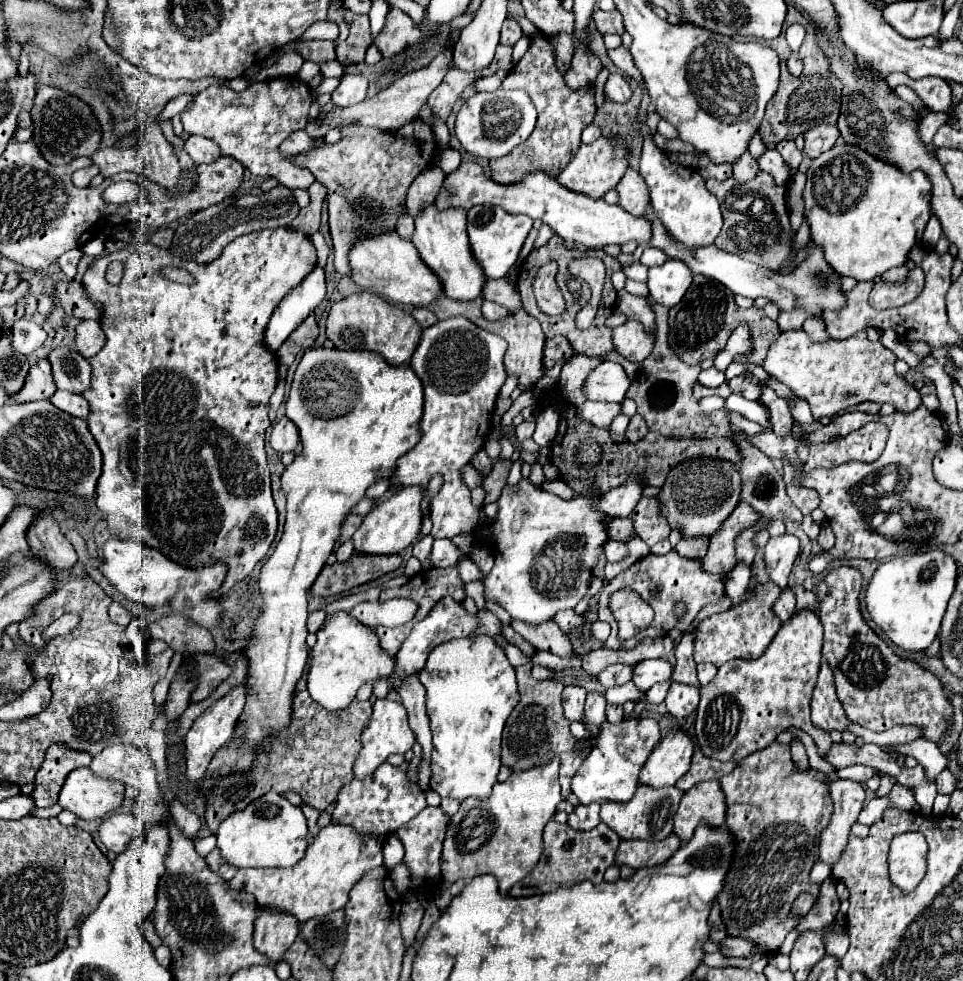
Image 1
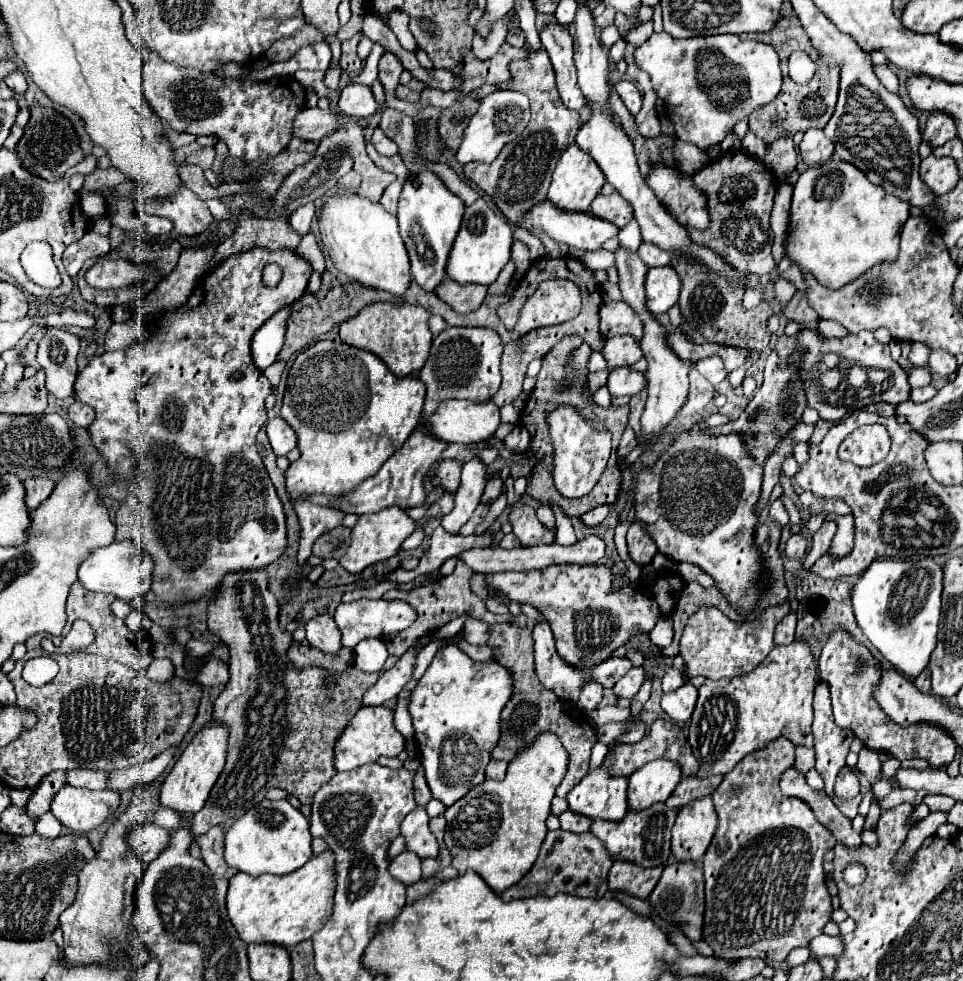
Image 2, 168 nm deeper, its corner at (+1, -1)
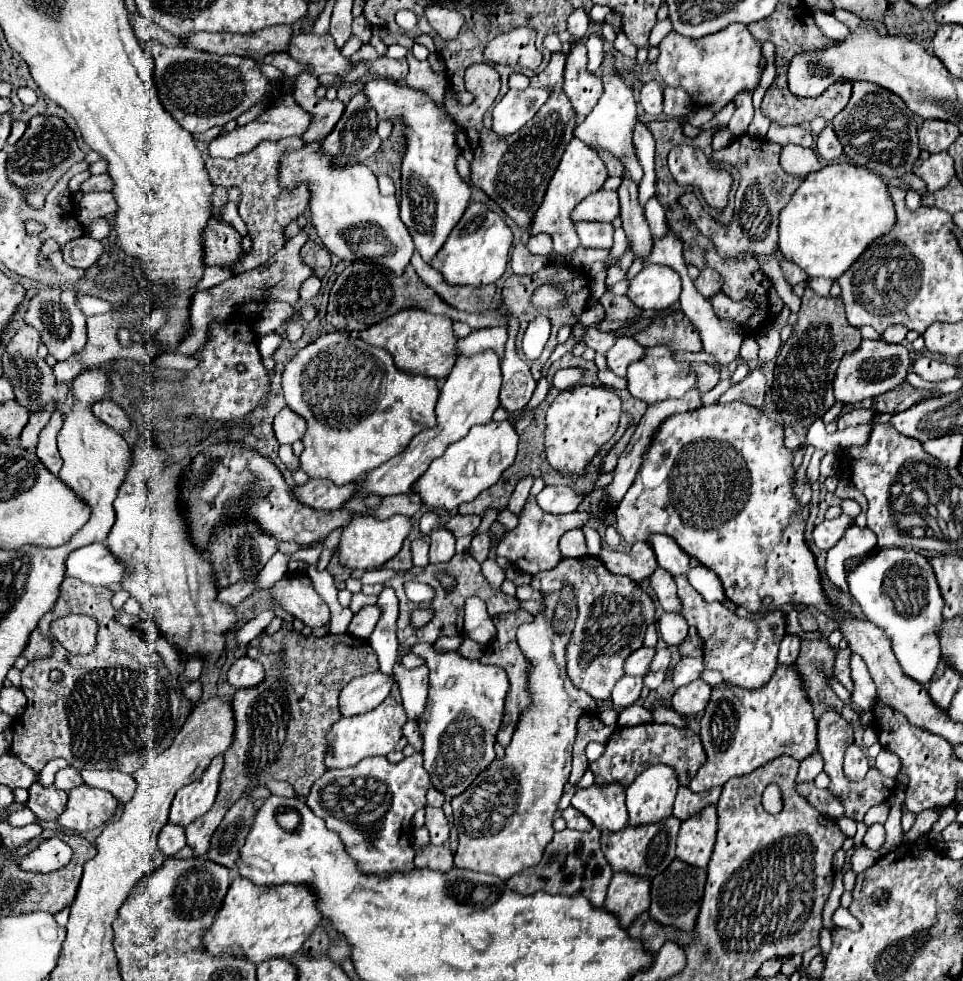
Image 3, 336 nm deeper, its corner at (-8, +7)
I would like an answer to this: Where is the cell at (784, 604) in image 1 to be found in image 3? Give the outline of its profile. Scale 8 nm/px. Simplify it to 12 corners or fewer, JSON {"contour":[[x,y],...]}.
{"contour":[[785,635],[779,665],[795,665],[801,639]]}

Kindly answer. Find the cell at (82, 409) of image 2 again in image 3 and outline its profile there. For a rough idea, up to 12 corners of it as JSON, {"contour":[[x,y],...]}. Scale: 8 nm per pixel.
{"contour":[[99,401],[93,413],[117,433],[131,427],[131,419],[115,401]]}

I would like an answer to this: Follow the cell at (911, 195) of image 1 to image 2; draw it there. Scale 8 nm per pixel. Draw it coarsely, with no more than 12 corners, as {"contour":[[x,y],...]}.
{"contour":[[842,159],[794,183],[786,255],[840,289],[894,261],[910,203]]}

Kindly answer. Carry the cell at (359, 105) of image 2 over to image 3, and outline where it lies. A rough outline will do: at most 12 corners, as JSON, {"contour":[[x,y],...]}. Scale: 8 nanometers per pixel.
{"contour":[[409,85],[363,89],[405,119],[401,221],[431,261],[471,191],[455,119]]}

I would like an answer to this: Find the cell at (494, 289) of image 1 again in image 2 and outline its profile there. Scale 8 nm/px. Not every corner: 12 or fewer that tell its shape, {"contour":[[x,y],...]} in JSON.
{"contour":[[442,283],[436,295],[460,313],[478,309],[486,287]]}

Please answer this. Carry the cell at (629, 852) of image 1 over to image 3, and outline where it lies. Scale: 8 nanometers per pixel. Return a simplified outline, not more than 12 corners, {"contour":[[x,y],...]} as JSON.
{"contour":[[615,873],[605,911],[627,929],[649,909],[649,879]]}

